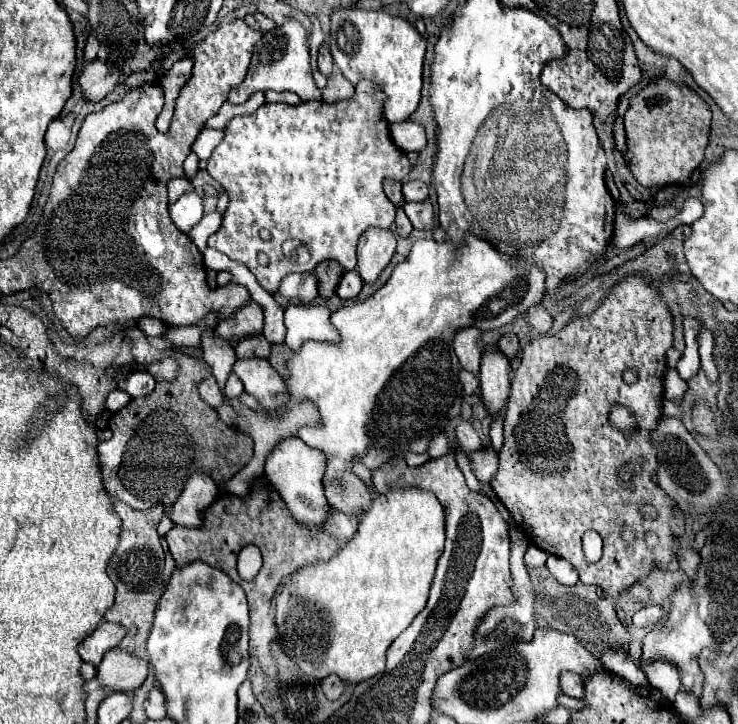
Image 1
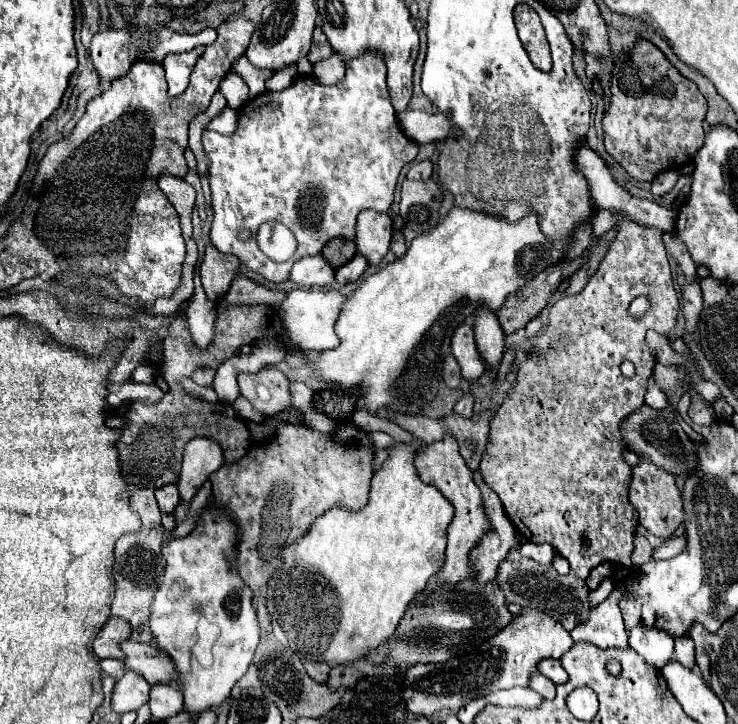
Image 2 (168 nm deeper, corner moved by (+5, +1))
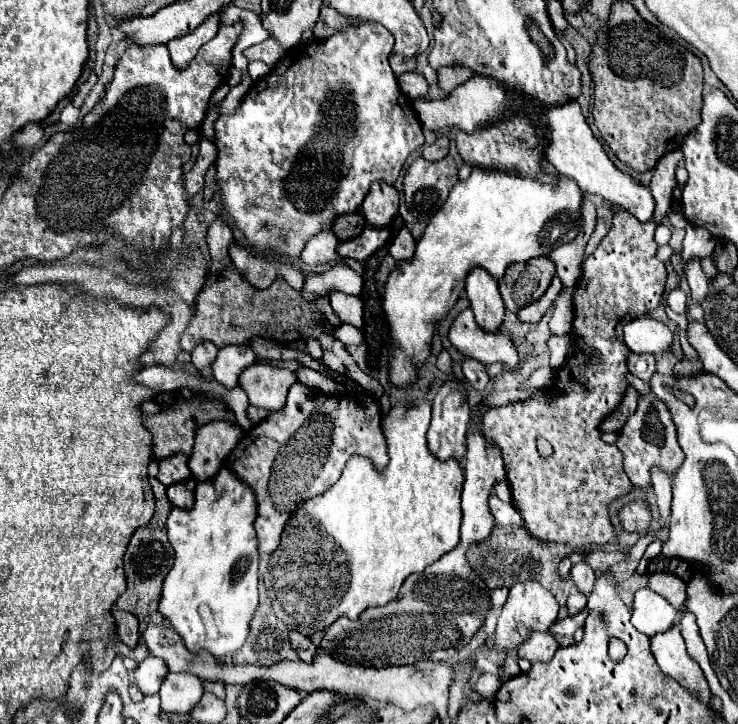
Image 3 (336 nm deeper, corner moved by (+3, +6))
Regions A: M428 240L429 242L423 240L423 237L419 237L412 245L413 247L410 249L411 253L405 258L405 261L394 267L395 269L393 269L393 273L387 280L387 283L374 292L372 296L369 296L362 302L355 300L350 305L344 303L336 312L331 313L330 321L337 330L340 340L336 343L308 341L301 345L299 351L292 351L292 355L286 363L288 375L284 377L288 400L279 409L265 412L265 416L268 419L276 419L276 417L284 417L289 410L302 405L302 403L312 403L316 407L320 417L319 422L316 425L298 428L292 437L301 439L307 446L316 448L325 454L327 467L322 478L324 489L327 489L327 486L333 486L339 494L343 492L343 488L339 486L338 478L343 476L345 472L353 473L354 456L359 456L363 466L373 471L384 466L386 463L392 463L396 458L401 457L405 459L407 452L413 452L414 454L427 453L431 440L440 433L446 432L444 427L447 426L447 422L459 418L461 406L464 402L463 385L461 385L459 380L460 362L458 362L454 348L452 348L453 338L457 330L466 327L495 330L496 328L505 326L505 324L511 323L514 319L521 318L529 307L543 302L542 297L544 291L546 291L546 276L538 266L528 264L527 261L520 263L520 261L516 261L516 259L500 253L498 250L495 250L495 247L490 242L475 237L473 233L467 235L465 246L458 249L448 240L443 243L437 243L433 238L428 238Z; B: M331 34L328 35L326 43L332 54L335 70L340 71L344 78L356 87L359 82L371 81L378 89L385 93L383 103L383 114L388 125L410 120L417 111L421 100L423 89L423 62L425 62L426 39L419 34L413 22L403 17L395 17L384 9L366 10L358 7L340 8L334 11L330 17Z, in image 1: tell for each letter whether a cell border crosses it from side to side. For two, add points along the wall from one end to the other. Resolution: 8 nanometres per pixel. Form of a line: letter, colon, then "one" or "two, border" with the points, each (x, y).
A: one
B: one

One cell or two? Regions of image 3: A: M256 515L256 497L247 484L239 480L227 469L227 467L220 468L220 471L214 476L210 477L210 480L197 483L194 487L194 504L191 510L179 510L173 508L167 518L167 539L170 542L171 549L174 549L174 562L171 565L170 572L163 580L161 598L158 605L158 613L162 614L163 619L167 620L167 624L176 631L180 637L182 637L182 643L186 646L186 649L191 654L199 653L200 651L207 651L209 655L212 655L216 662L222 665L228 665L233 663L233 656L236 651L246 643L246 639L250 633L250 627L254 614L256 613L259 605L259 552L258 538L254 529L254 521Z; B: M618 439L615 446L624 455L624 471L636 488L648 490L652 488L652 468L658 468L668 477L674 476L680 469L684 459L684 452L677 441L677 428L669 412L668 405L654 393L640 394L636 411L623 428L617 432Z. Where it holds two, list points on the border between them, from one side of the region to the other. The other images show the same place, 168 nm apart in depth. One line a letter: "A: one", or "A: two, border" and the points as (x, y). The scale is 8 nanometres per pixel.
A: one
B: one

